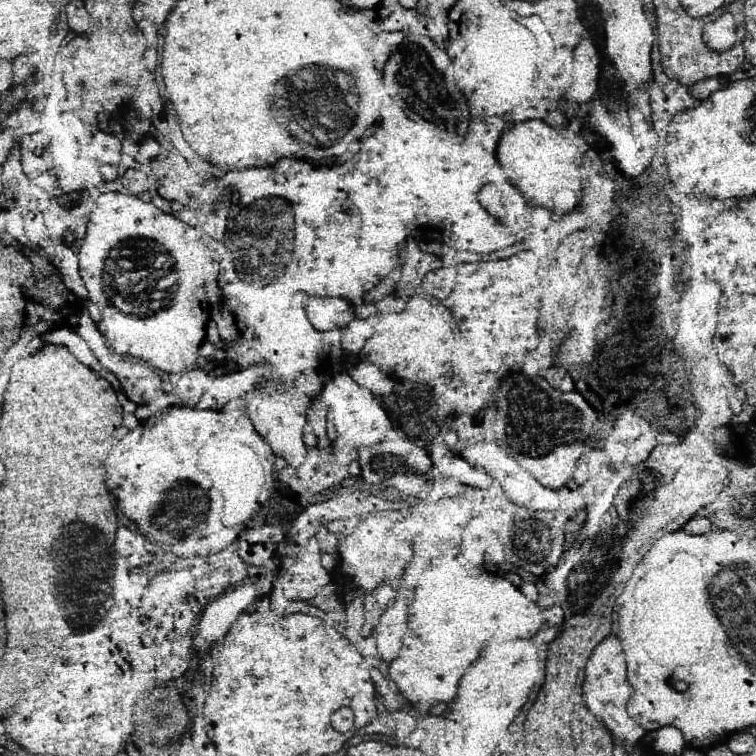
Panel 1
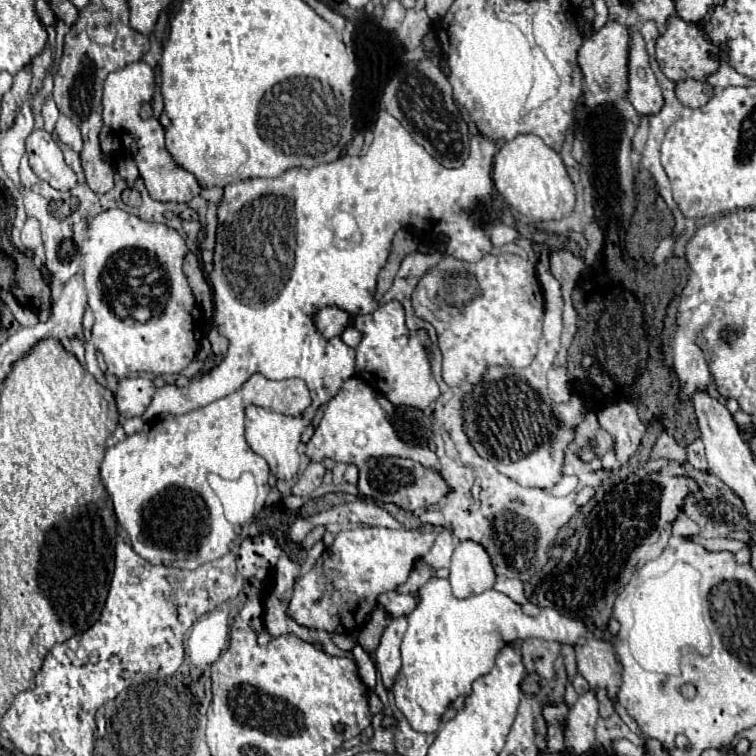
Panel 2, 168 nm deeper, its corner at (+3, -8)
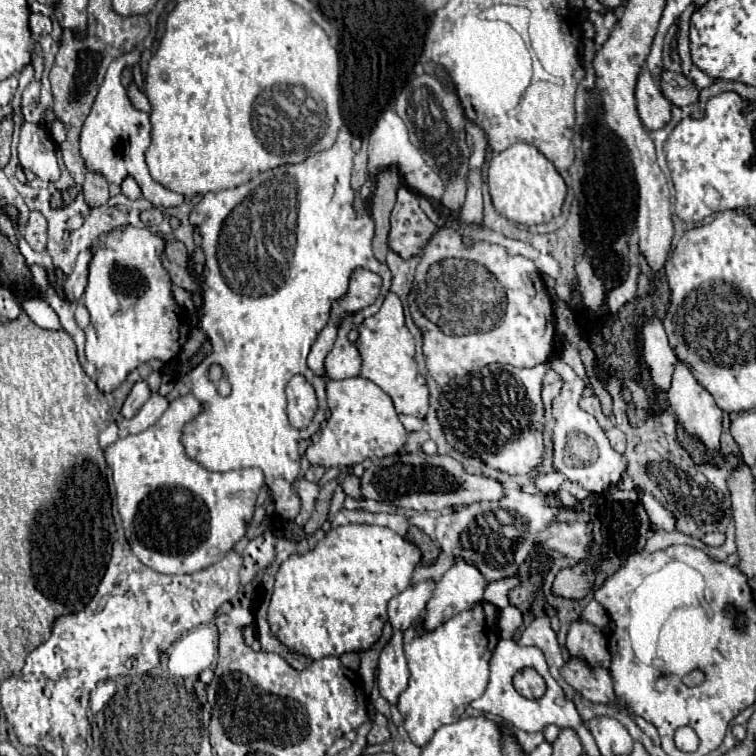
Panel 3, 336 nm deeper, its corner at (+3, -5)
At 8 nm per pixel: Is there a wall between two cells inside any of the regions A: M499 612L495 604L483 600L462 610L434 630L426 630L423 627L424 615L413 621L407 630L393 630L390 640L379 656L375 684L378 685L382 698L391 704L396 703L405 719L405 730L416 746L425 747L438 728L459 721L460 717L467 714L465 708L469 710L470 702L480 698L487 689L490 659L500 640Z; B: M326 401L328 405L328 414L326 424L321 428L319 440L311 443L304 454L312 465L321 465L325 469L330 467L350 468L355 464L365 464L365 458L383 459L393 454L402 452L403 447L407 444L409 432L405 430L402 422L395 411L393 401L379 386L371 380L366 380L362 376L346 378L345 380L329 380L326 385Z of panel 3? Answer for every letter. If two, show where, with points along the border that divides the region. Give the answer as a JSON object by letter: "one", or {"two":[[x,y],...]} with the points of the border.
{"A":{"two":[[404,631],[402,646],[409,674],[406,687],[398,696],[396,703]]},"B":"one"}

